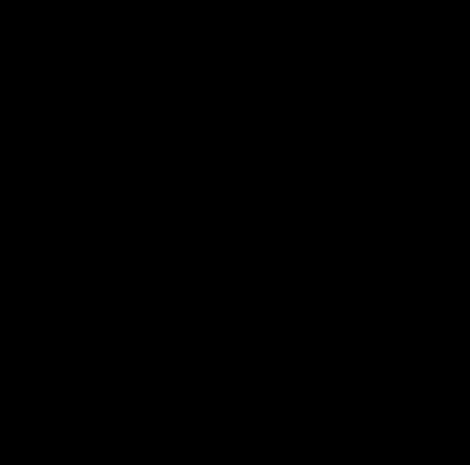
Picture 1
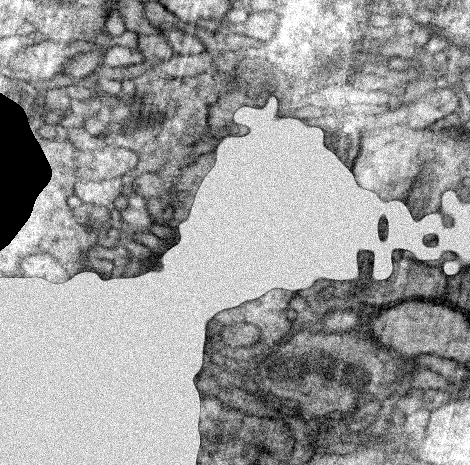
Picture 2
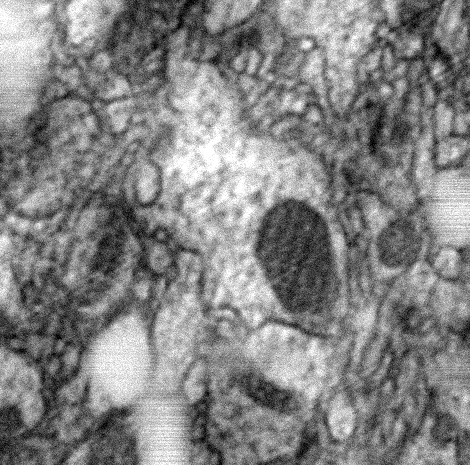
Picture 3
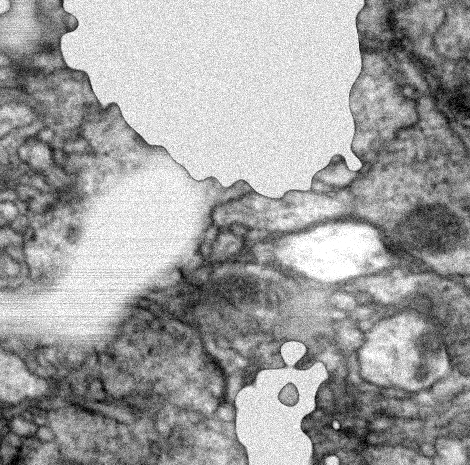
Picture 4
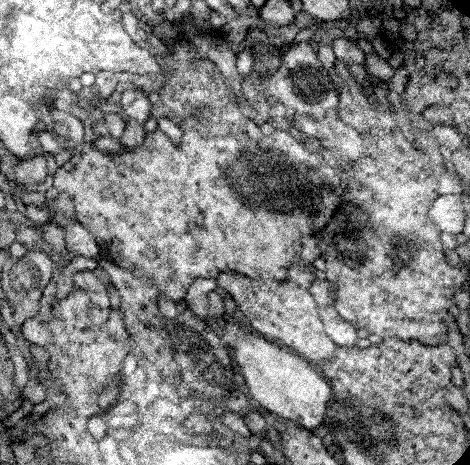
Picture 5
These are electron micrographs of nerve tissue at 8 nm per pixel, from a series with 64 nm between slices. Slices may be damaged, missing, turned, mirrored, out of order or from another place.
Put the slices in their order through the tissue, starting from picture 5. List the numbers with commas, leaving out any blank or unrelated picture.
5, 4, 3, 2

